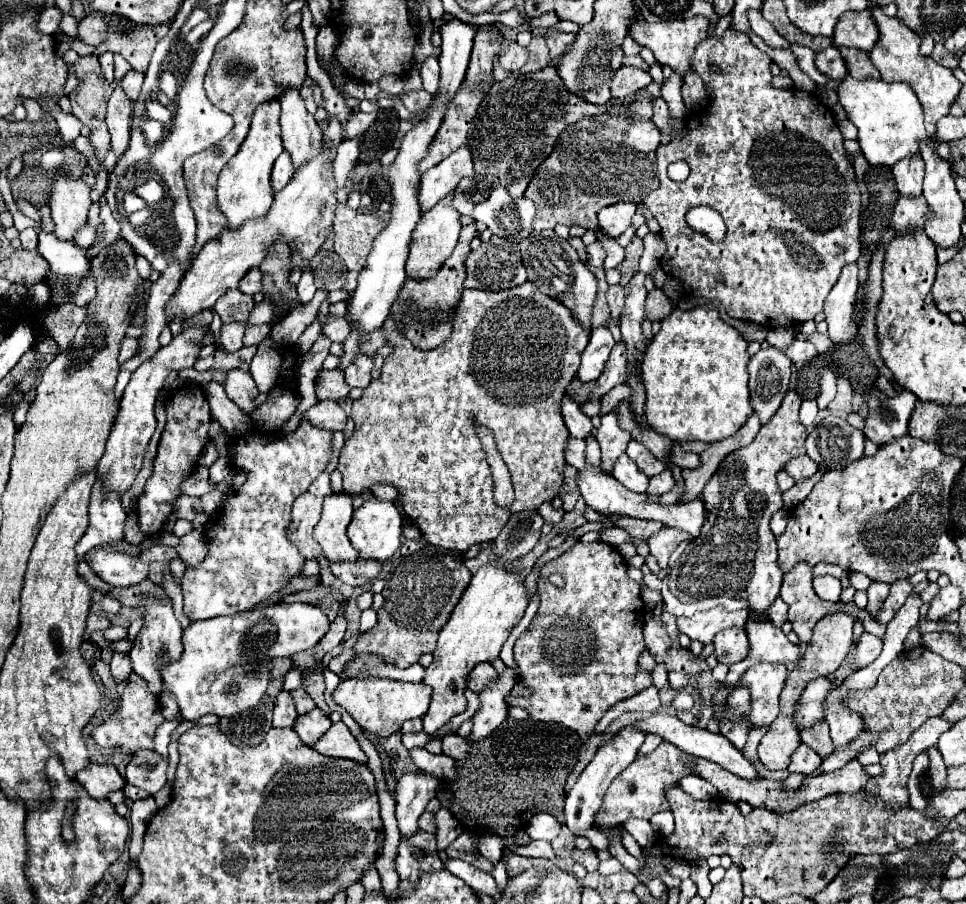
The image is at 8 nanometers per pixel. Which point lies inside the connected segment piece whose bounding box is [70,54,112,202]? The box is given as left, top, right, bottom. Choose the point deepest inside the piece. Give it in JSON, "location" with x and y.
{"location":[89,99]}

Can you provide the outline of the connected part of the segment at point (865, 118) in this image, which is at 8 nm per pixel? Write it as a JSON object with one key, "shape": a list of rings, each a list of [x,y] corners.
{"shape":[[[846,76],[838,86],[838,98],[848,118],[858,128],[858,142],[872,166],[894,166],[906,156],[920,154],[920,144],[926,142],[936,150],[936,140],[930,138],[922,122],[922,106],[914,90],[906,82],[884,82],[884,80],[852,80]]]}

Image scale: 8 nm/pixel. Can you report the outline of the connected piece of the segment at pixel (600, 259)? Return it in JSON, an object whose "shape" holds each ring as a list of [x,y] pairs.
{"shape":[[[596,240],[594,244],[590,244],[590,246],[586,246],[586,254],[588,254],[588,264],[590,264],[590,266],[600,268],[600,266],[604,264],[606,252],[604,252],[604,248],[598,244],[598,240]]]}

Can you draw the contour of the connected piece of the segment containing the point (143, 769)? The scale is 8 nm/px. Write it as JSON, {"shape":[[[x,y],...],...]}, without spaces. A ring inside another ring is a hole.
{"shape":[[[138,750],[126,766],[126,782],[148,794],[156,794],[166,784],[166,768],[166,756],[160,756],[154,750]]]}

